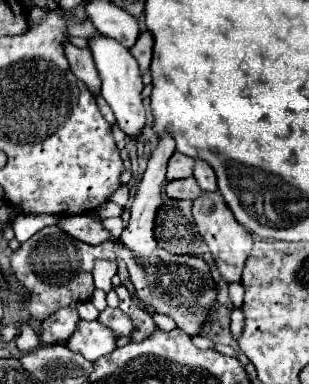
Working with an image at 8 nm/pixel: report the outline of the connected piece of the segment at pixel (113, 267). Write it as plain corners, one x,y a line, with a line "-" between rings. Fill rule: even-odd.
94,260
94,284
96,288
110,292
112,290
112,276
117,274
118,264
116,260

